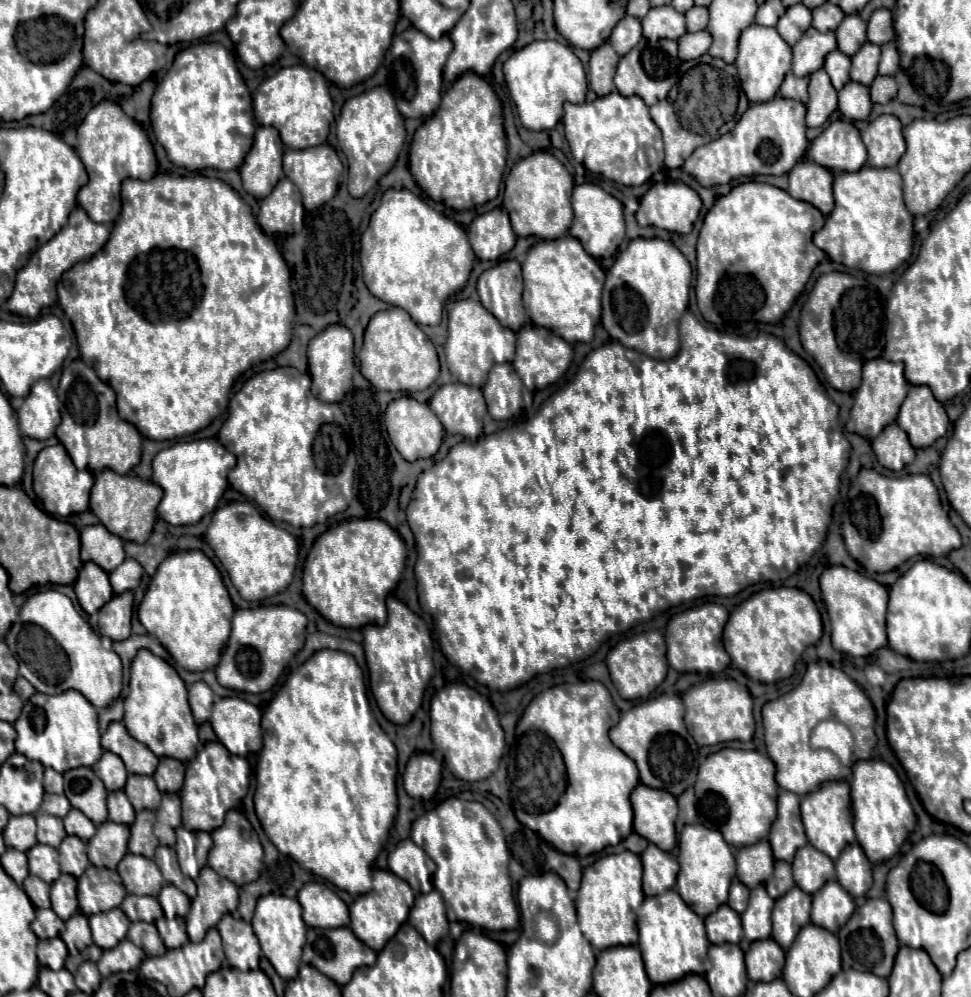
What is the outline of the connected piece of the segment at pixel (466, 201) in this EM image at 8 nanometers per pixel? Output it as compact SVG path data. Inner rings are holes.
M466 71L444 93L436 115L416 129L410 147L410 171L428 197L456 211L466 211L498 195L504 167L506 133L502 103L486 79Z

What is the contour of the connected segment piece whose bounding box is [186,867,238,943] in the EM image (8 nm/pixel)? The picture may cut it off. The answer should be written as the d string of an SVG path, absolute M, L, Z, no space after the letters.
M210 867L200 869L196 881L198 895L192 899L190 913L186 915L186 929L190 941L202 941L210 927L216 927L224 913L232 913L238 907L238 887L216 875Z

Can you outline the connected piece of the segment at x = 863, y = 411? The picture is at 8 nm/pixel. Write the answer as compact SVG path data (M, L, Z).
M876 357L868 363L864 363L862 371L862 385L853 393L852 411L850 411L850 421L846 429L850 433L858 433L866 439L874 439L886 425L896 421L896 415L900 411L900 405L908 393L908 381L904 377L904 365L902 363L892 363L882 357Z

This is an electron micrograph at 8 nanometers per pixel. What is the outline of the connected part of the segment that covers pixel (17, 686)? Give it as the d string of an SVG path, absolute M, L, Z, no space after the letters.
M18 677L18 679L16 679L16 683L14 683L14 691L16 691L24 701L36 693L36 689L34 689L24 677Z

